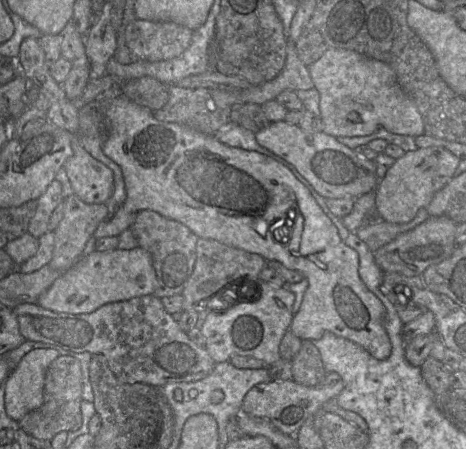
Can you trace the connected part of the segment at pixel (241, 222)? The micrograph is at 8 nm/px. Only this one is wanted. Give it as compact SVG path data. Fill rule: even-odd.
M118 96L110 100L99 100L97 102L100 101L100 111L103 118L105 133L102 149L104 154L121 168L125 183L125 200L122 206L127 212L137 213L142 210L154 211L167 219L183 224L198 238L215 240L233 248L255 253L267 261L278 261L290 270L301 272L304 278L308 280L309 284L303 296L301 306L298 312L294 314L291 322L290 330L294 335L301 340L315 341L320 339L325 332L331 332L359 345L377 360L384 360L390 356L392 346L384 326L385 309L381 301L367 289L359 277L358 253L341 240L335 225L324 214L309 190L297 180L289 168L256 151L247 151L245 149L225 145L212 135L198 132L178 123L159 121L154 117L154 111L140 106L127 98ZM286 222L287 227L289 227L289 239L286 243L281 243L275 240L273 231L278 229L278 227L285 225Z

